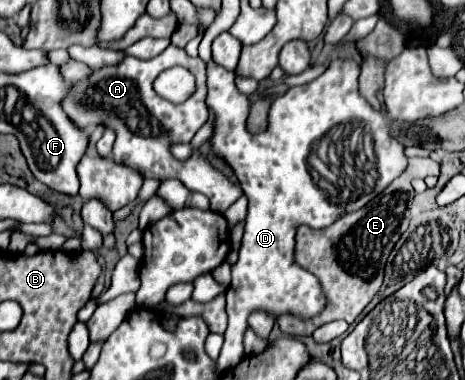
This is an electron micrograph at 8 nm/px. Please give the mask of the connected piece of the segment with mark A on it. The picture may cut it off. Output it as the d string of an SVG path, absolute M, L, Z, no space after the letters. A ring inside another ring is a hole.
M168 45L154 59L142 61L126 55L116 65L106 65L90 71L86 79L72 83L68 95L62 99L60 105L68 119L72 119L72 123L76 123L76 127L80 127L84 133L98 125L104 125L106 129L112 129L116 133L114 141L116 163L132 167L144 179L156 181L178 179L190 191L204 193L212 203L212 211L220 211L223 214L242 195L240 185L218 172L210 163L208 156L203 155L199 149L195 149L186 161L174 159L168 149L170 141L190 143L196 131L206 123L208 109L204 99L206 99L206 63L200 57L198 59L188 57L184 49ZM174 65L186 67L196 77L196 93L180 105L164 101L152 89L152 81L158 77L158 73Z

